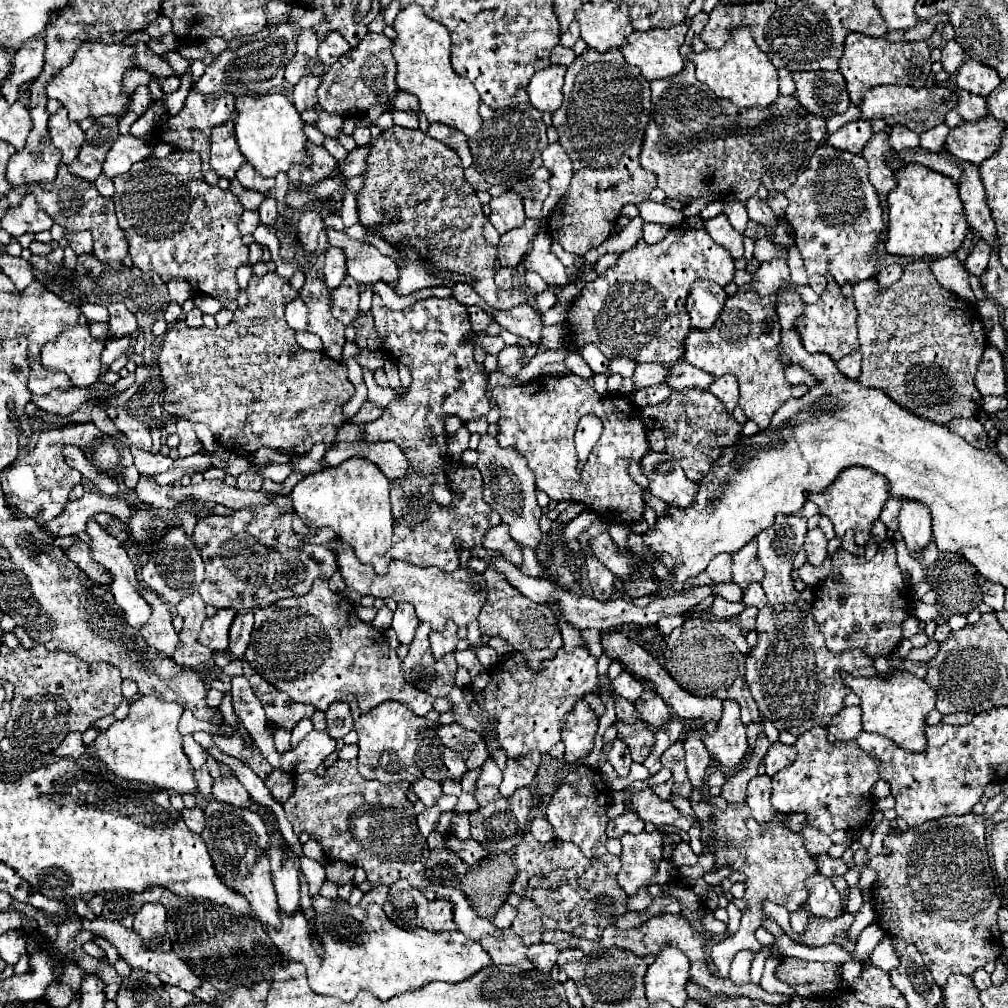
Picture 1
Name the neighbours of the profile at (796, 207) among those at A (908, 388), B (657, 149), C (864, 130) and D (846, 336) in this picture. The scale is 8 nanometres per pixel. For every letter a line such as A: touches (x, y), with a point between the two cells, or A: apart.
A: touches (862, 280)
B: touches (806, 166)
C: touches (841, 150)
D: touches (834, 281)

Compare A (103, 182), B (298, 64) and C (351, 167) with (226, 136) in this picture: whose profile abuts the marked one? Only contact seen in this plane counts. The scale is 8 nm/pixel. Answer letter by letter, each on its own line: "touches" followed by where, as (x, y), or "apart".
A: apart
B: apart
C: apart

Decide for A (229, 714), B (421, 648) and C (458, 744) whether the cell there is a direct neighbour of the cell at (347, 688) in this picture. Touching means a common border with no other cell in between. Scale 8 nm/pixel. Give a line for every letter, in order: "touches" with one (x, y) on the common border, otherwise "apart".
A: apart
B: touches (406, 680)
C: apart

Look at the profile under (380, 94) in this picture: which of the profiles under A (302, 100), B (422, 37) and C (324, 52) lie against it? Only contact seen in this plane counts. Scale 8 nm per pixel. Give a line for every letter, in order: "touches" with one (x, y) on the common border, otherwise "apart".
A: touches (317, 89)
B: touches (395, 65)
C: touches (340, 56)

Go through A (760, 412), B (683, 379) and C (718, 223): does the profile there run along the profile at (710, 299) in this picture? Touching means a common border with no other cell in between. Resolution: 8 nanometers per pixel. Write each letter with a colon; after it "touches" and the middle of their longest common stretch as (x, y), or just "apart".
A: touches (714, 322)
B: apart
C: apart

